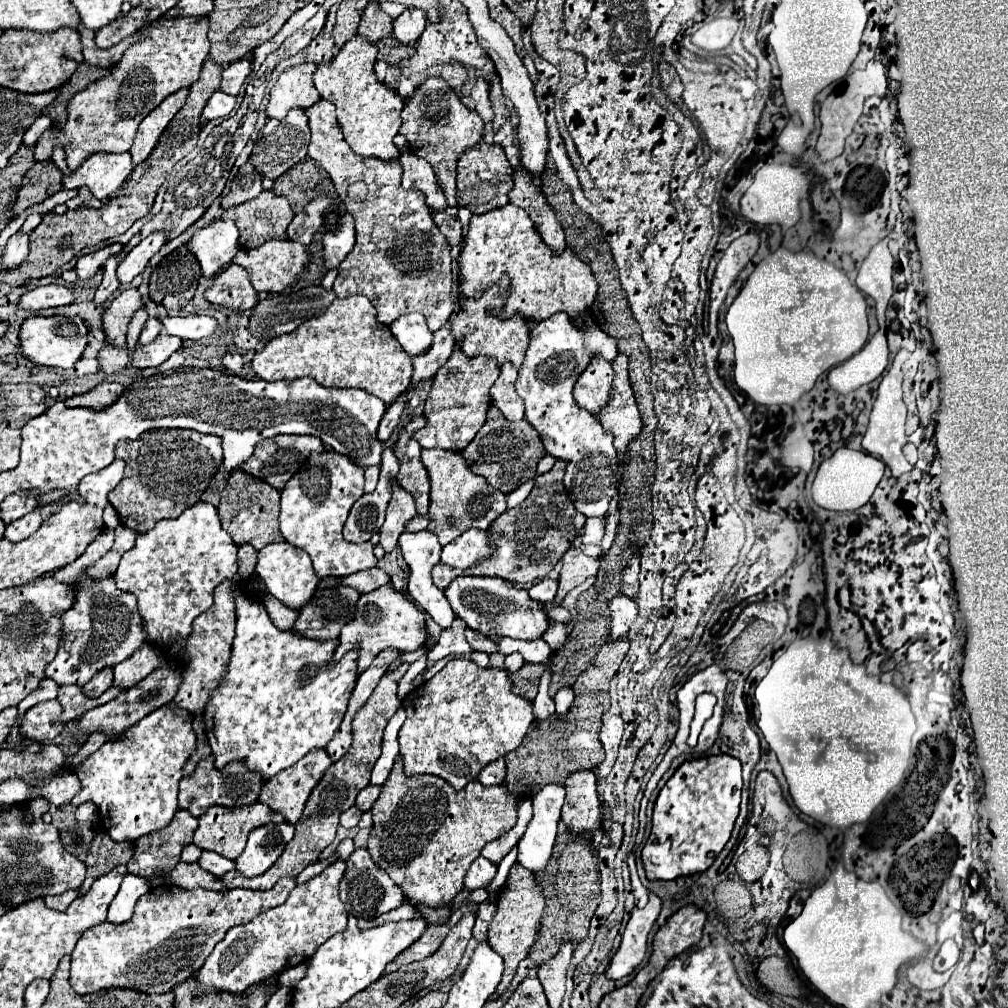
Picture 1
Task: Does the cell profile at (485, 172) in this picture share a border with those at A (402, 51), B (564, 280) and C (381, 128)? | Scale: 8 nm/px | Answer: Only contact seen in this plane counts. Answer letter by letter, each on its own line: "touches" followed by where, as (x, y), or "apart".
A: apart
B: touches (492, 209)
C: apart

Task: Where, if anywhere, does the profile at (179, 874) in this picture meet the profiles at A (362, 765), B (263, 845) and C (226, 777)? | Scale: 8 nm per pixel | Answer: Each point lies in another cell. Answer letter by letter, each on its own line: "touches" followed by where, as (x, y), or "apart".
A: touches (221, 884)
B: apart
C: apart

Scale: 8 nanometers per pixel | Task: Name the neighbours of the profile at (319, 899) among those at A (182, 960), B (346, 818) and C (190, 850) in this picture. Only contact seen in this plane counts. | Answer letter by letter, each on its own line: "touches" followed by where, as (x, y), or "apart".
A: touches (241, 924)
B: apart
C: apart

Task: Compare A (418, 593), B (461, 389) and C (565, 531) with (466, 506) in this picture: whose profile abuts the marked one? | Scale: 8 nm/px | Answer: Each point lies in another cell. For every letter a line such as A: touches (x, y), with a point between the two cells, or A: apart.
A: touches (436, 536)
B: touches (441, 448)
C: touches (497, 518)

